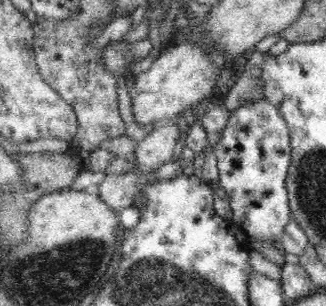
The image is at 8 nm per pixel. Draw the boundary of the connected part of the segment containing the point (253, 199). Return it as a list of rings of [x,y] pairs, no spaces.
[[[252,100],[231,113],[230,120],[221,134],[222,137],[212,150],[212,154],[216,155],[220,187],[230,197],[228,202],[230,202],[232,225],[238,226],[239,233],[246,233],[249,241],[260,239],[280,249],[282,234],[286,224],[292,219],[286,188],[288,169],[292,164],[292,146],[290,146],[290,130],[284,115],[278,110],[278,106],[274,106],[268,100]]]

